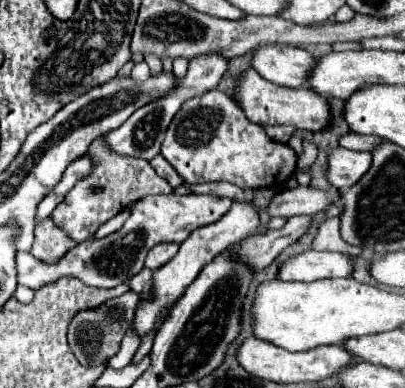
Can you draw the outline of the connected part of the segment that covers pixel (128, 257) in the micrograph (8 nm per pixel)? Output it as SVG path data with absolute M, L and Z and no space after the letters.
M208 194L146 196L134 206L130 218L124 222L124 226L118 232L114 232L106 238L92 238L82 244L76 244L58 262L42 262L42 260L34 258L32 254L18 252L18 258L16 258L18 282L32 290L40 290L42 286L46 286L58 278L70 276L70 278L82 280L86 286L114 288L122 282L128 282L134 274L138 274L144 268L144 258L152 246L156 246L160 242L186 240L194 228L200 228L200 226L220 220L230 210L230 206L232 206L230 198L208 196Z

